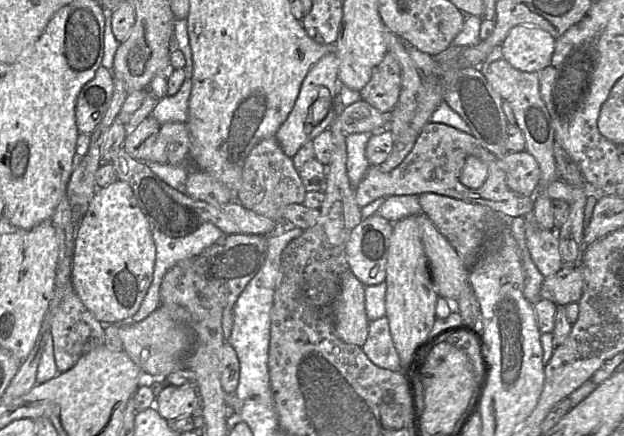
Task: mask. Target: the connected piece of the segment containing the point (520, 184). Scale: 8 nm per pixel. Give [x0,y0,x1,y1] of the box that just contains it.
[498,150,540,197]

